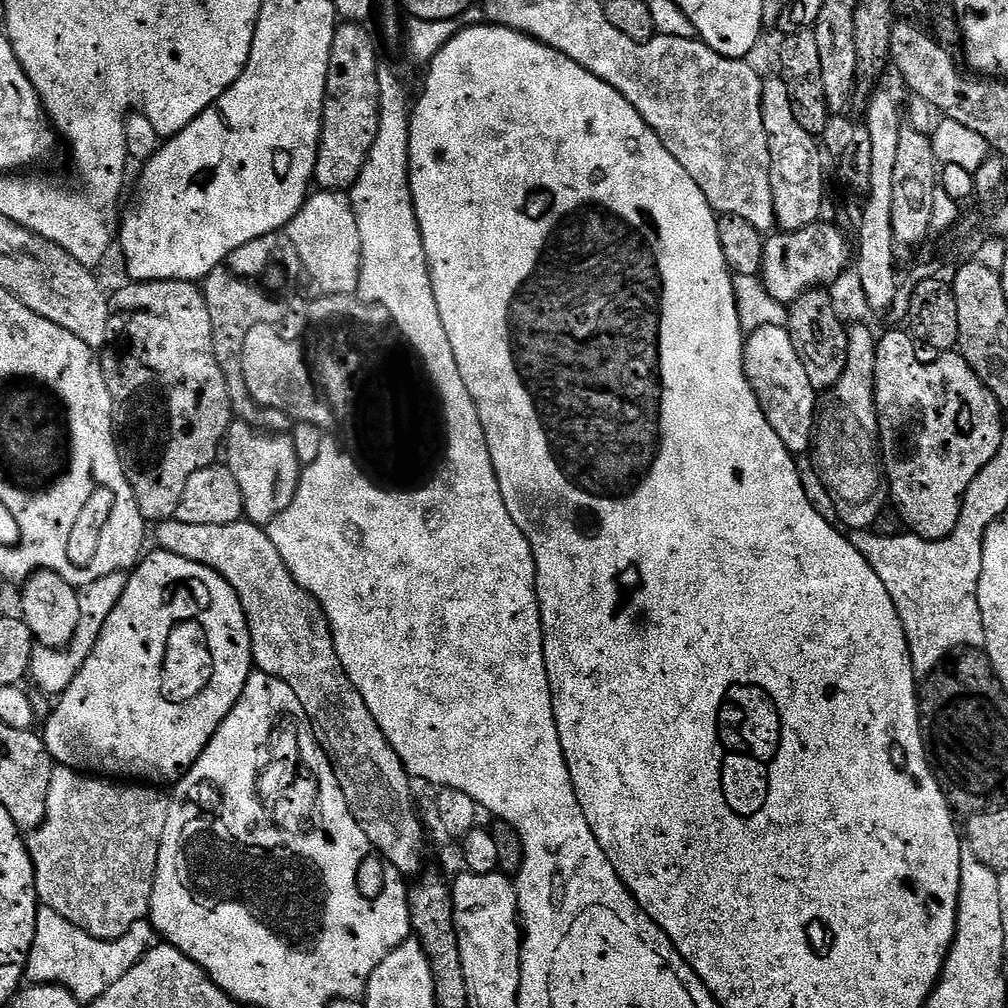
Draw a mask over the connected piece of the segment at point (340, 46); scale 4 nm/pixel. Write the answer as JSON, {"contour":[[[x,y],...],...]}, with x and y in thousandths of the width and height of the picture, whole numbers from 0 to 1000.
{"contour":[[[341,22],[331,34],[331,46],[327,46],[327,65],[323,77],[323,101],[321,102],[321,126],[317,128],[317,152],[313,158],[312,183],[322,190],[341,190],[348,188],[363,165],[371,137],[375,137],[377,120],[377,86],[375,73],[379,66],[373,61],[373,40],[357,22]]]}

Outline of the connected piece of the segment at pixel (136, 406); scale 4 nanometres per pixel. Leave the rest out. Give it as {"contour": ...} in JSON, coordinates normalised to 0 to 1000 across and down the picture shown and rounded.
{"contour":[[[149,278],[124,283],[110,291],[109,302],[114,309],[116,306],[127,310],[127,350],[120,357],[115,353],[101,357],[111,396],[111,419],[119,457],[133,486],[137,506],[147,518],[170,516],[177,506],[177,498],[181,498],[185,478],[196,466],[215,459],[214,451],[217,448],[219,451],[232,410],[220,363],[216,363],[212,351],[208,308],[199,283],[189,278]]]}

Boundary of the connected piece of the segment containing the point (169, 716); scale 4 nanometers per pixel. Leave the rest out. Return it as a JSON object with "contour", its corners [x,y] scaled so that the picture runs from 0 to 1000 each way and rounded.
{"contour":[[[162,546],[148,547],[130,564],[125,585],[121,585],[121,593],[117,593],[117,601],[113,601],[113,606],[109,608],[109,613],[105,613],[105,621],[101,621],[101,629],[97,629],[97,637],[93,637],[93,645],[81,657],[77,669],[63,684],[63,688],[60,690],[60,695],[54,698],[43,715],[42,729],[46,744],[57,759],[64,762],[73,762],[76,766],[84,768],[98,768],[103,772],[118,772],[123,776],[154,776],[156,779],[174,779],[188,763],[192,756],[204,744],[208,732],[220,720],[220,716],[232,704],[236,692],[240,692],[240,685],[244,677],[252,666],[250,658],[250,634],[248,625],[244,617],[244,609],[240,605],[240,597],[224,577],[212,565],[200,562],[196,558],[188,558],[188,554],[177,554],[177,550],[169,550]]]}

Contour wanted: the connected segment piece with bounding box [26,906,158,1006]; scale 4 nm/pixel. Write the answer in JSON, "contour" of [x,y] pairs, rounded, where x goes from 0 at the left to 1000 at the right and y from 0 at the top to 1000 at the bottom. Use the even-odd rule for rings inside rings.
{"contour":[[[40,899],[36,902],[34,935],[28,947],[26,972],[33,976],[59,976],[65,981],[80,998],[90,998],[113,974],[118,974],[145,945],[153,939],[157,926],[150,912],[133,915],[125,927],[116,933],[102,933],[85,927],[73,915],[62,911],[58,903]]]}

